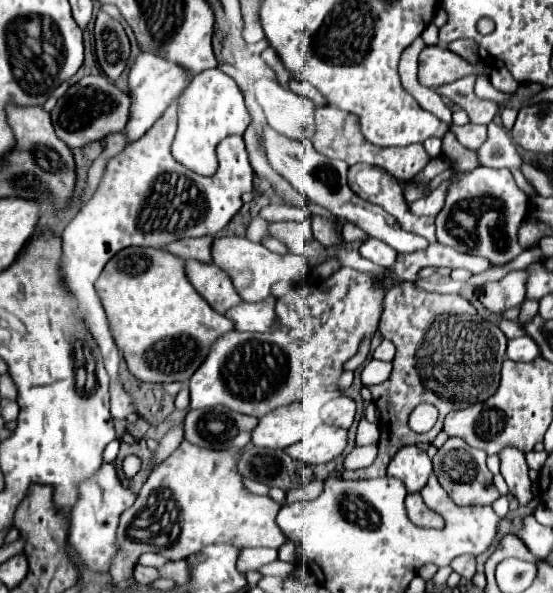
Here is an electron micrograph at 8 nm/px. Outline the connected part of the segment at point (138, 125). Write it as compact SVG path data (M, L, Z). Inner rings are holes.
M149 52L139 54L129 72L129 94L133 98L133 106L129 124L125 128L125 136L131 142L139 140L153 126L153 122L161 118L161 114L169 108L169 104L177 100L177 96L187 88L189 82L191 82L189 74L185 74L185 70L181 70L181 66L177 66L175 62L165 62L165 58L157 58L157 54Z

